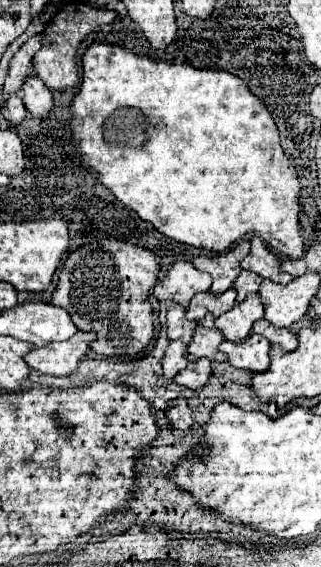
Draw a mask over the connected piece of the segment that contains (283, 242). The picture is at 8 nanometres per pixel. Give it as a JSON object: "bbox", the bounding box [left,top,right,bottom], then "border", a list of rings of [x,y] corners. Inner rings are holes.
{"bbox":[70,44,304,258],"border":[[[92,44],[82,56],[82,68],[84,68],[82,86],[70,104],[72,128],[76,122],[76,132],[74,132],[76,146],[78,146],[78,152],[84,160],[84,164],[94,168],[100,174],[98,180],[108,190],[112,190],[112,194],[122,204],[126,204],[128,208],[138,212],[138,216],[142,220],[152,222],[154,228],[158,232],[162,232],[164,236],[170,236],[172,240],[188,244],[188,246],[224,252],[226,248],[236,244],[248,232],[256,232],[262,238],[272,240],[270,248],[276,250],[278,254],[284,254],[290,258],[300,258],[304,254],[304,238],[302,238],[302,226],[300,226],[300,210],[302,210],[300,190],[302,190],[302,186],[300,186],[298,172],[292,166],[292,160],[284,154],[284,150],[280,146],[276,122],[272,120],[266,106],[248,90],[248,86],[244,84],[242,78],[223,70],[196,69],[186,62],[154,62],[150,58],[136,56],[136,54],[128,52],[126,48],[114,46],[114,44]]]}

